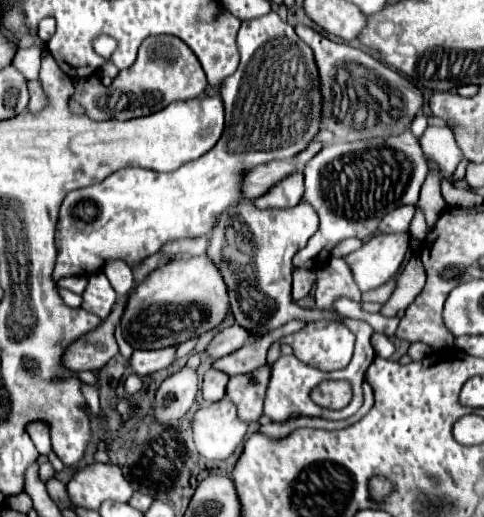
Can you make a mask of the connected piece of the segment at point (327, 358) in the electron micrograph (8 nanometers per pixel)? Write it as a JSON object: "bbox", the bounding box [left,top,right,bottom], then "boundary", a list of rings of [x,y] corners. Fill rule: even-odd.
{"bbox":[268,321,354,371],"boundary":[[[314,321],[308,323],[302,331],[294,333],[294,335],[286,335],[282,339],[278,339],[276,343],[272,343],[272,347],[268,349],[268,363],[274,365],[276,359],[282,355],[280,347],[282,345],[290,345],[296,353],[296,357],[300,361],[304,361],[306,365],[312,365],[316,369],[322,371],[336,371],[336,369],[344,369],[350,359],[352,359],[352,351],[354,351],[354,333],[340,323],[330,323],[330,321]]]}

